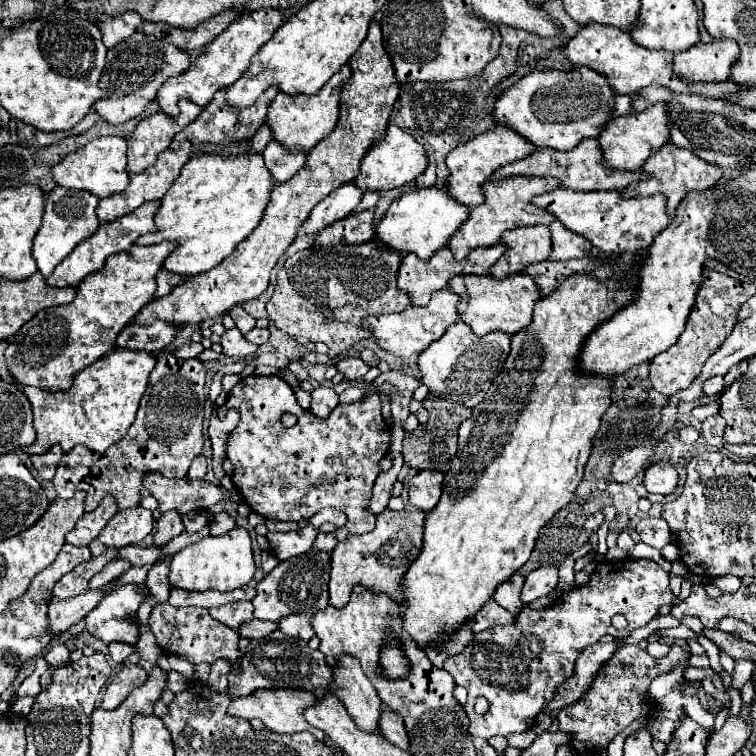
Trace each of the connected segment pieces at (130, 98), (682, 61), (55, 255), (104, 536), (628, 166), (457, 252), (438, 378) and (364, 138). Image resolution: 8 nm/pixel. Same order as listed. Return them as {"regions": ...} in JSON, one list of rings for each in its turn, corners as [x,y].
{"regions":[[[[134,32],[130,38],[116,44],[108,50],[106,68],[100,76],[100,88],[108,94],[108,100],[96,102],[94,110],[110,124],[122,124],[136,118],[150,100],[156,98],[160,86],[174,76],[180,76],[186,68],[190,68],[192,60],[188,52],[178,50],[174,44],[166,40],[158,40],[154,36],[146,36],[142,32]]],[[[712,40],[708,44],[696,44],[690,50],[678,52],[674,56],[674,72],[678,78],[688,80],[688,82],[720,82],[728,80],[730,68],[734,60],[738,60],[738,42],[736,40]]],[[[56,186],[48,198],[46,198],[46,212],[44,212],[44,222],[34,238],[34,248],[32,248],[32,256],[38,264],[38,270],[44,276],[50,276],[52,270],[88,236],[92,236],[98,226],[100,220],[96,216],[96,208],[98,208],[98,196],[90,194],[90,192],[82,192],[82,190],[72,190],[72,188],[62,188]]],[[[142,506],[118,510],[88,548],[92,556],[98,556],[112,546],[124,548],[128,544],[138,544],[152,532],[152,526],[154,526],[152,512]]],[[[654,104],[646,108],[644,112],[632,112],[626,116],[616,116],[610,120],[604,128],[604,132],[598,138],[604,158],[610,162],[612,168],[618,170],[640,170],[642,164],[658,152],[666,142],[670,142],[670,118],[666,104]]],[[[510,176],[502,180],[488,180],[482,190],[486,194],[486,202],[478,208],[470,210],[470,218],[462,224],[462,228],[454,234],[454,238],[448,242],[448,248],[452,250],[456,260],[464,260],[474,248],[488,248],[494,244],[500,244],[502,234],[516,228],[516,226],[530,226],[530,224],[552,224],[554,214],[546,212],[546,208],[534,206],[532,198],[556,190],[560,184],[554,178],[536,178],[536,176]]],[[[460,320],[452,324],[444,336],[432,342],[418,358],[418,368],[422,372],[422,382],[430,388],[430,394],[440,396],[444,400],[460,402],[462,406],[472,408],[478,400],[486,398],[494,376],[502,372],[502,364],[510,354],[510,336],[504,332],[490,332],[484,336],[476,336],[470,332],[468,324]]],[[[376,22],[370,24],[362,48],[358,48],[358,52],[350,58],[350,66],[352,78],[342,90],[340,118],[336,128],[308,152],[308,160],[298,174],[272,190],[264,218],[252,232],[252,236],[238,244],[234,254],[222,260],[222,264],[214,266],[210,272],[192,276],[184,284],[176,286],[168,296],[152,300],[138,312],[134,322],[152,324],[154,320],[166,320],[168,324],[196,326],[230,312],[238,304],[260,298],[260,294],[268,288],[272,268],[278,264],[286,248],[296,240],[298,230],[310,216],[312,208],[332,190],[346,182],[352,182],[358,176],[362,156],[368,152],[372,142],[380,140],[386,132],[388,118],[392,116],[394,102],[398,98],[398,80],[394,76],[388,54],[384,52],[382,32]]]]}

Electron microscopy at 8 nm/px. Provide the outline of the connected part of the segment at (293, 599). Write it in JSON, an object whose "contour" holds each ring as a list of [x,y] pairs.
{"contour":[[[310,550],[302,556],[280,562],[272,572],[268,572],[256,586],[254,618],[278,622],[284,616],[296,612],[318,612],[328,606],[328,576],[330,574],[330,554]]]}

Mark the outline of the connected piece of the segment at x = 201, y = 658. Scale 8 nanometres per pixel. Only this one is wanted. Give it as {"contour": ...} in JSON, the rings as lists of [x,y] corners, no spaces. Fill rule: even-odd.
{"contour":[[[156,602],[148,618],[148,628],[156,636],[156,644],[166,654],[176,654],[194,666],[200,662],[212,664],[216,658],[228,658],[232,664],[236,664],[240,658],[238,632],[226,628],[226,624],[218,624],[218,620],[214,620],[206,608],[174,608],[168,602]]]}

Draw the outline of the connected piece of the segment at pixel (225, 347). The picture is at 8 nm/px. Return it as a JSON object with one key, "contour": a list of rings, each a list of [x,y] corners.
{"contour":[[[238,328],[226,330],[222,334],[222,352],[224,352],[224,356],[230,356],[230,358],[246,358],[246,356],[254,354],[256,348],[258,346],[256,344],[250,344]]]}

